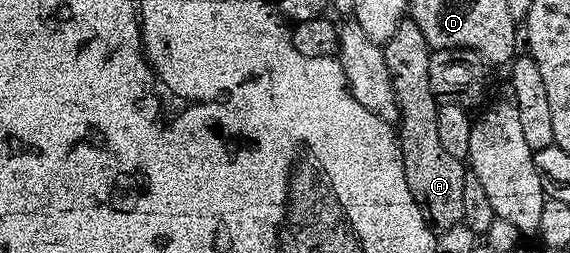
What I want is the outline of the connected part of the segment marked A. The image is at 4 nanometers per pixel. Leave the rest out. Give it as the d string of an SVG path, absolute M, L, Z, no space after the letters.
M411 19L399 23L397 33L384 42L383 48L393 90L397 92L399 140L407 187L423 211L430 229L442 235L463 222L463 183L467 165L462 158L451 155L439 140L439 130L435 127L439 101L429 86L431 50L427 39L423 39L423 31L419 31Z

